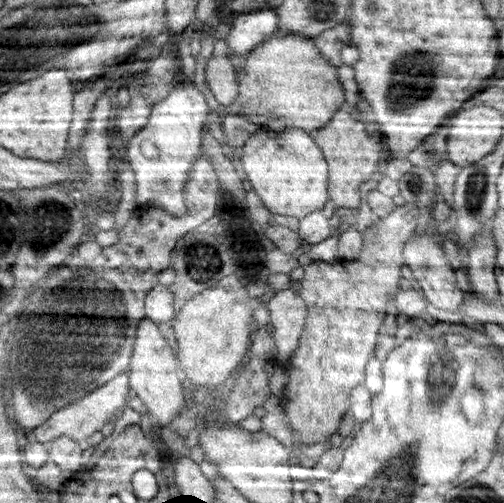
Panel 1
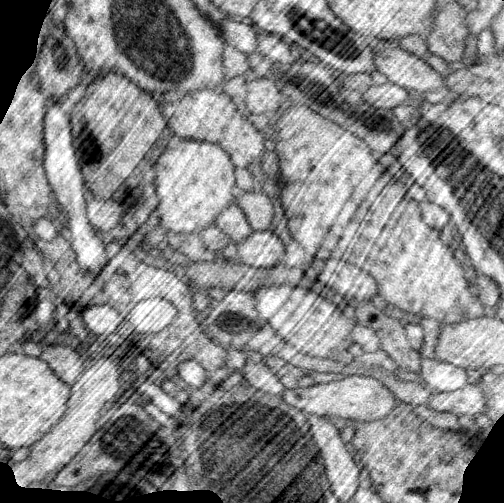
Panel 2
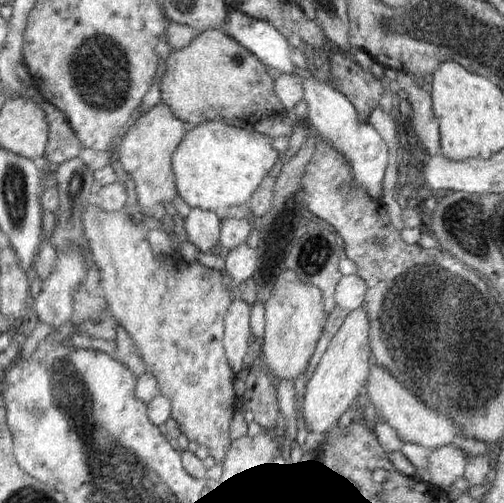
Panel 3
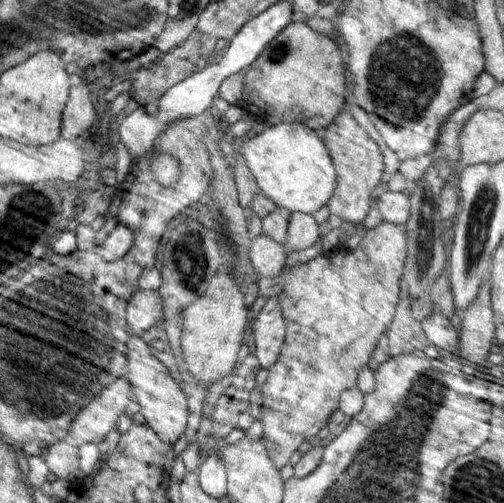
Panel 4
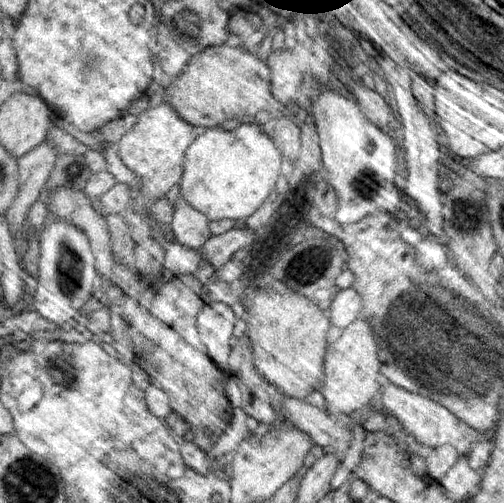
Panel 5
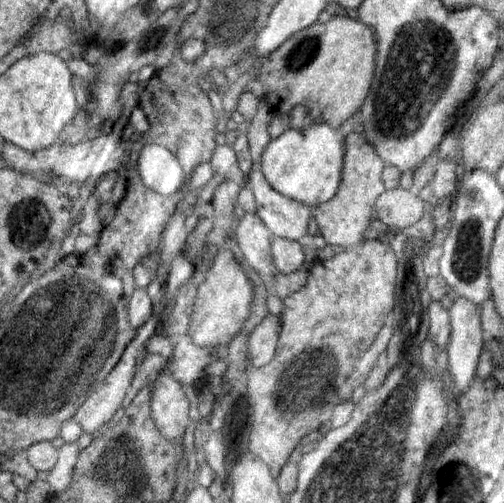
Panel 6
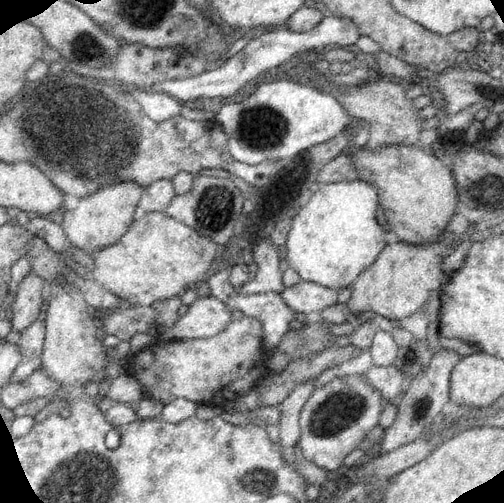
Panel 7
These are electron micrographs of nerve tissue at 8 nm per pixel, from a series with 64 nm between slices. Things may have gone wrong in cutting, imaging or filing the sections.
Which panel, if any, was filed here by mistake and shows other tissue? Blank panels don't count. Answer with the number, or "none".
none

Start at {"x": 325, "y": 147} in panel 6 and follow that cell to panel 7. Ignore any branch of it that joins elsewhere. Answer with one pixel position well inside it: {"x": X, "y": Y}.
{"x": 336, "y": 237}

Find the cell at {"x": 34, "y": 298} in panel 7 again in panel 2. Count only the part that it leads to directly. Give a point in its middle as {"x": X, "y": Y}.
{"x": 467, "y": 400}

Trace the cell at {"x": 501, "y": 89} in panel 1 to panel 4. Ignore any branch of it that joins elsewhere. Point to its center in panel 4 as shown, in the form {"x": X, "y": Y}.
{"x": 499, "y": 66}

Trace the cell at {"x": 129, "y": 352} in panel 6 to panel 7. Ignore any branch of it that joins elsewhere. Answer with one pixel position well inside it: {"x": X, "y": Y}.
{"x": 21, "y": 186}

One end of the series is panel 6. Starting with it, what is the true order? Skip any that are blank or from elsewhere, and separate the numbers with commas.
6, 2, 4, 3, 1, 5, 7

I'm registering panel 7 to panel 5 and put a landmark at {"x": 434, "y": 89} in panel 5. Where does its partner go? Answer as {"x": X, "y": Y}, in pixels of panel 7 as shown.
{"x": 302, "y": 3}

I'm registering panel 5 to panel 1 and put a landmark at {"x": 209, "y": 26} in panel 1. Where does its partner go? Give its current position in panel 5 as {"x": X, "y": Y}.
{"x": 288, "y": 21}

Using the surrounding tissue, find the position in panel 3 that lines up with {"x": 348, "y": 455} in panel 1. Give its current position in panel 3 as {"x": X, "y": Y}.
{"x": 172, "y": 452}

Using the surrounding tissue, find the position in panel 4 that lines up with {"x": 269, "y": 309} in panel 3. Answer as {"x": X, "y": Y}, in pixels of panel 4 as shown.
{"x": 240, "y": 316}

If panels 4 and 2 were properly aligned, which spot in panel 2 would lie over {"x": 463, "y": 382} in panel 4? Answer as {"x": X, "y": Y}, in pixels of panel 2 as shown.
{"x": 441, "y": 99}

